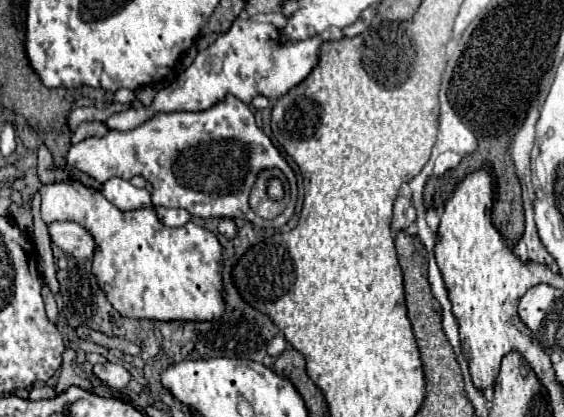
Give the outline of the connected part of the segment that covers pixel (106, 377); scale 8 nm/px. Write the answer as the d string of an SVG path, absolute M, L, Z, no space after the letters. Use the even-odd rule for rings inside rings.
M115 363L95 365L95 367L93 367L93 373L95 373L95 377L99 377L105 385L109 385L111 389L123 389L123 387L131 381L129 371L125 371L121 365L115 365Z

